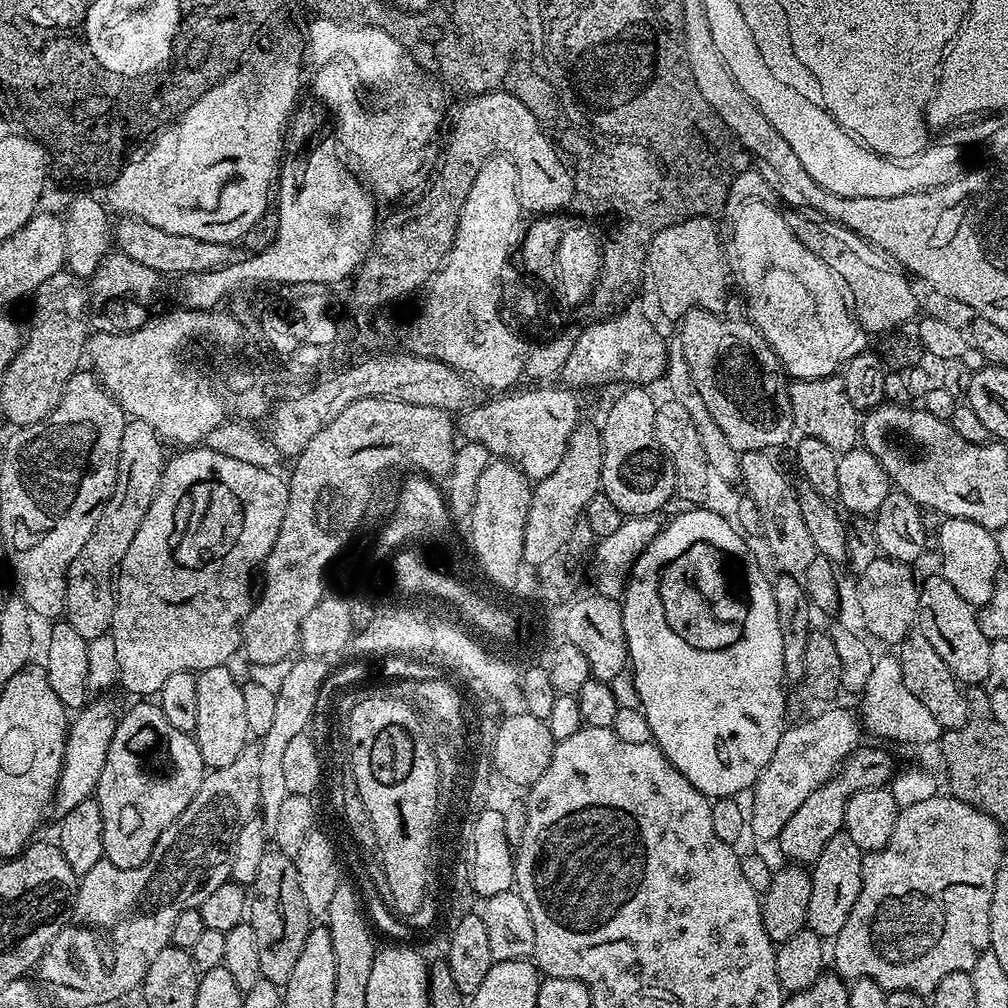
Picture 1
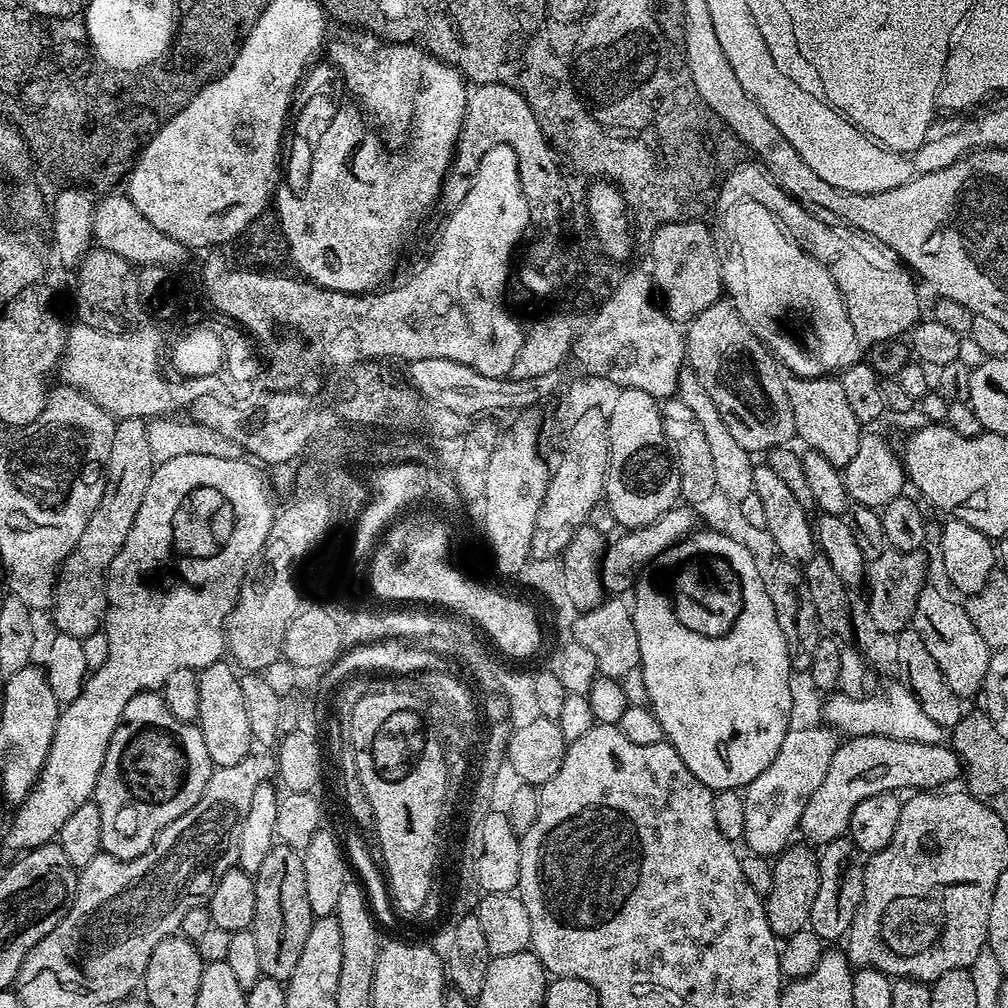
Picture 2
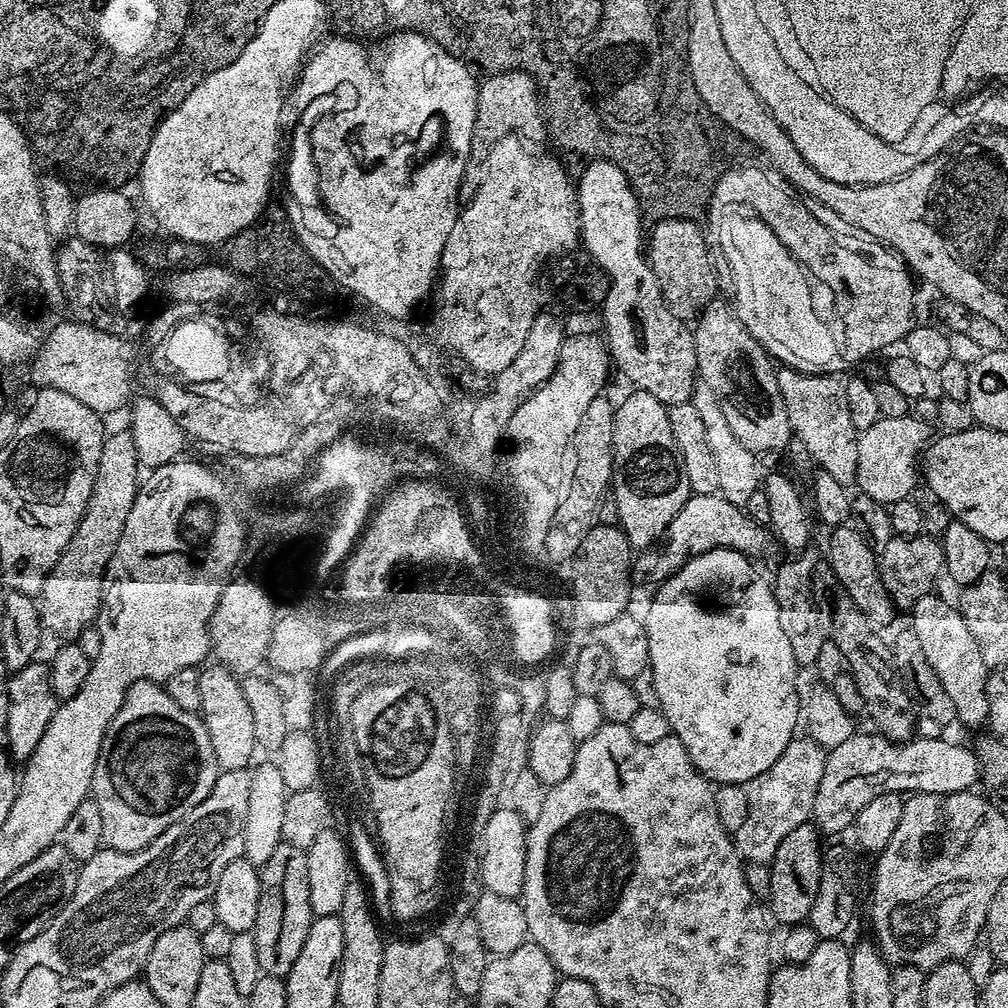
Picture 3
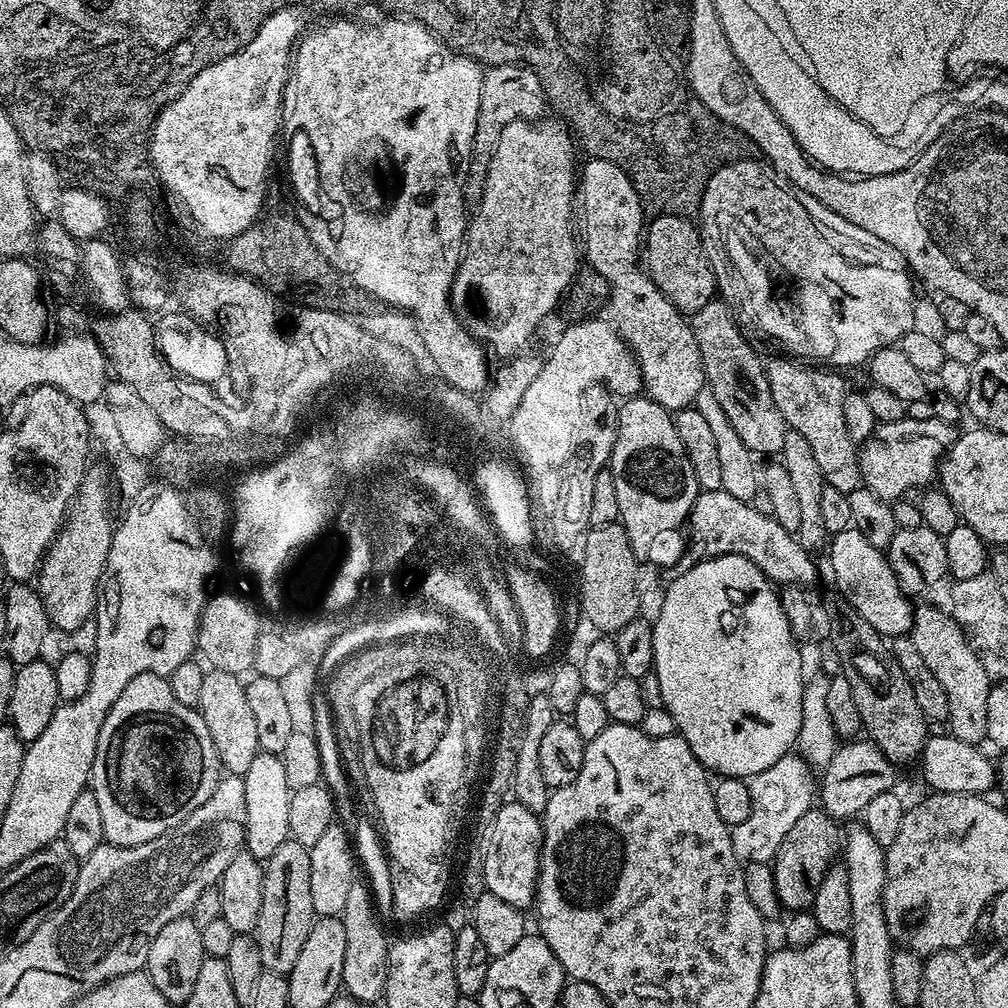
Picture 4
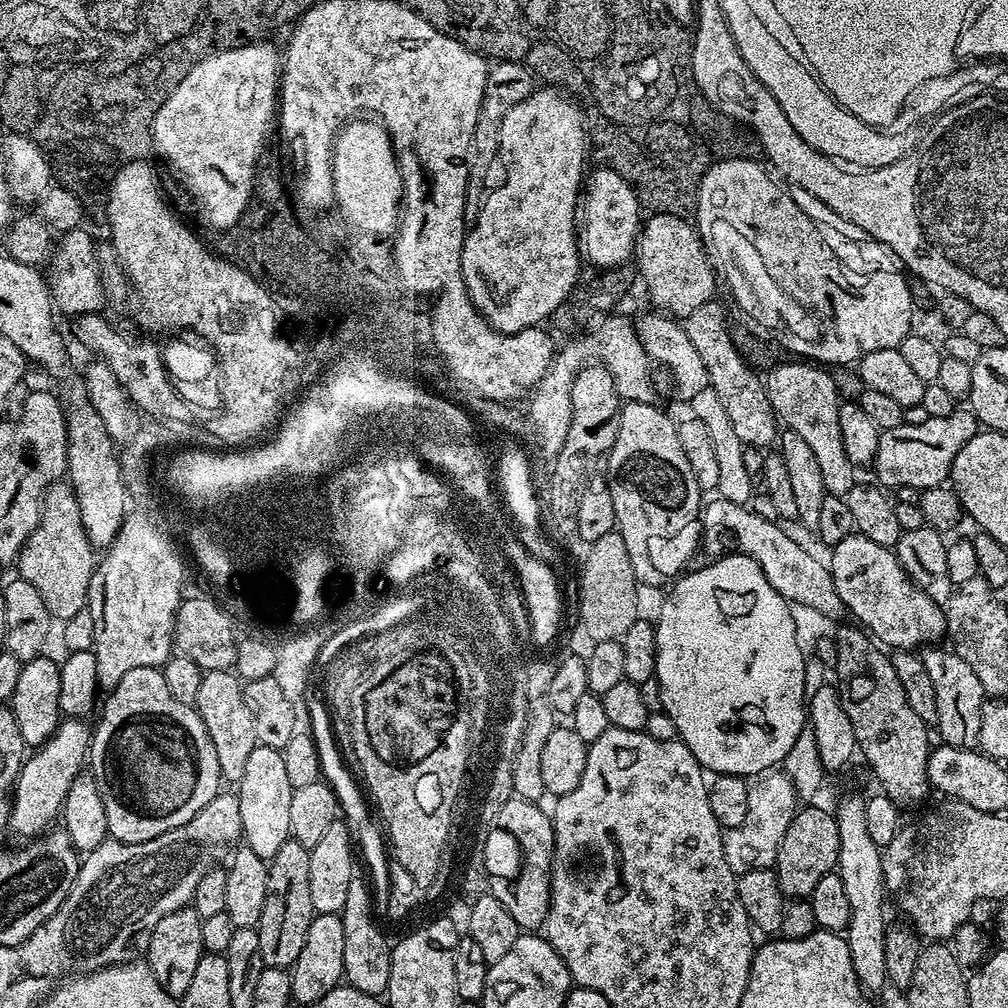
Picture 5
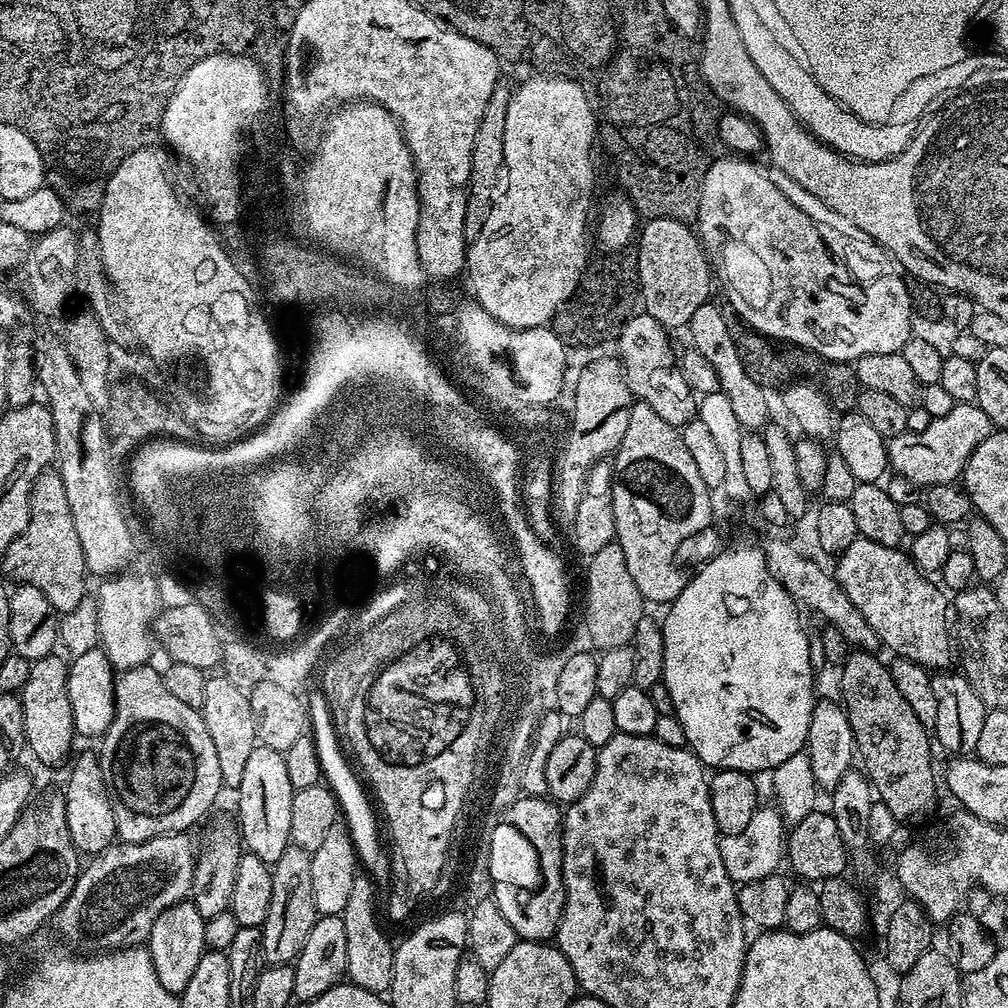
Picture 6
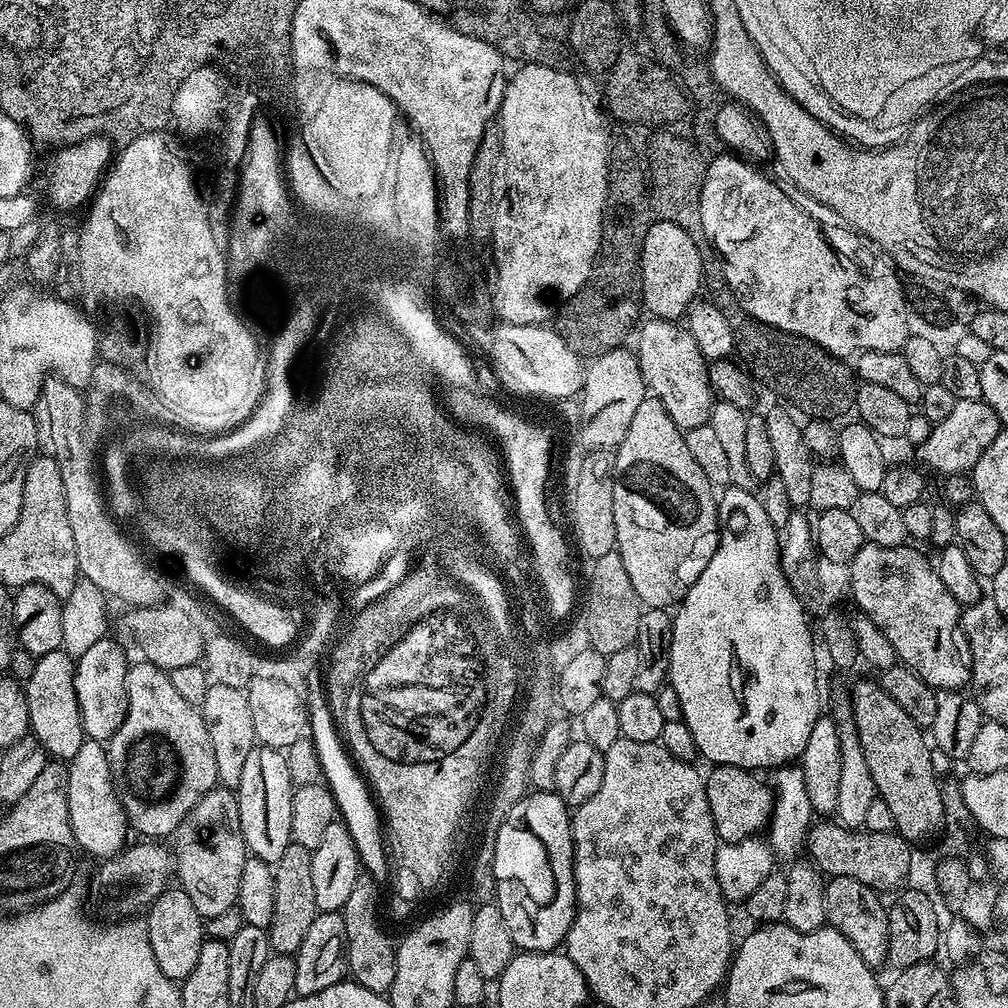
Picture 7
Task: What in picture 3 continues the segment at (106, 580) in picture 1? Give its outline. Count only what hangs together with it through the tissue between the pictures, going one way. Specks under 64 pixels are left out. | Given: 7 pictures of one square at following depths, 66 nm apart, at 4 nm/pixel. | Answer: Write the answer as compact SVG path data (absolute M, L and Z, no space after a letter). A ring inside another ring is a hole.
M124 430L116 437L105 439L102 450L102 462L100 473L96 475L96 485L92 491L92 501L89 502L84 517L80 520L78 530L74 538L66 546L62 558L54 566L54 570L46 578L46 582L38 597L40 605L40 623L45 629L48 628L64 642L72 642L79 637L82 630L93 627L96 617L100 615L100 603L104 593L104 571L108 568L110 558L118 546L118 542L124 533L126 518L130 518L130 506L134 506L134 498L138 491L138 476L136 480L136 447L131 431Z

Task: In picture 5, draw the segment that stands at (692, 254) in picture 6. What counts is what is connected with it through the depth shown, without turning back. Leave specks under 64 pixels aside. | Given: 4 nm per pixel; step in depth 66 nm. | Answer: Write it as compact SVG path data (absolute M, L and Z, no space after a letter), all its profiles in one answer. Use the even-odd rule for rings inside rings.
M652 214L643 221L638 237L638 276L661 313L683 318L717 295L716 276L704 251L699 231L683 216ZM672 252L676 252L676 268L672 268Z

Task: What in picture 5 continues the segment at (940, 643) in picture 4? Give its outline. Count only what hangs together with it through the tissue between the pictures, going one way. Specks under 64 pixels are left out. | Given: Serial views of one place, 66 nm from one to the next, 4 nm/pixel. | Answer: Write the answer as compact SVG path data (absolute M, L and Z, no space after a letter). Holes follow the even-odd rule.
M928 646L923 649L926 674L930 674L930 682L934 682L934 694L938 698L938 718L935 727L940 728L940 740L955 748L975 749L978 745L978 730L982 730L982 706L985 702L982 682L978 682L978 674L970 670L970 666L961 656L947 647Z

